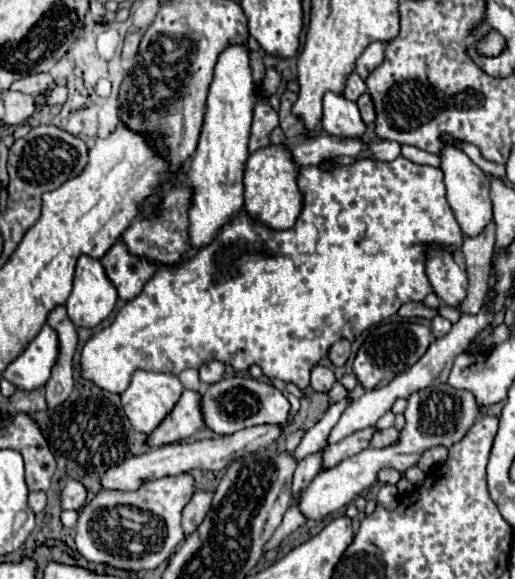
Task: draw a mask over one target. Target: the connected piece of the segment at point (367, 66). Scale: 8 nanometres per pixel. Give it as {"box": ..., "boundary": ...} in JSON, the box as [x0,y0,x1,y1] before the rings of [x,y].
{"box":[356,42,384,80],"boundary":[[[372,42],[362,52],[362,56],[356,60],[356,74],[366,80],[370,76],[370,72],[382,64],[382,60],[384,60],[384,44],[382,42]]]}

